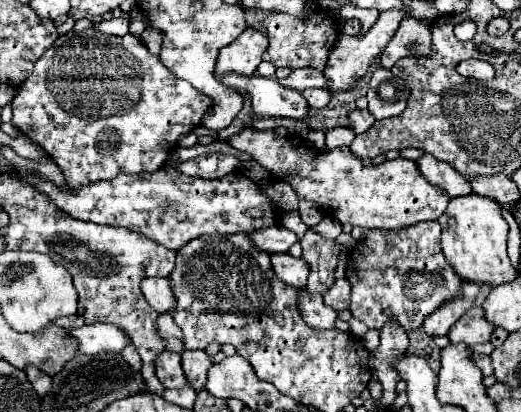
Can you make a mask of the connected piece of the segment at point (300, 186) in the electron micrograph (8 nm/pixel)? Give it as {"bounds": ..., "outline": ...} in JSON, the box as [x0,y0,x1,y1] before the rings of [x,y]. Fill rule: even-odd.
{"bounds":[228,123,448,229],"outline":[[[250,123],[228,139],[232,147],[252,155],[262,167],[266,167],[272,175],[292,185],[298,199],[314,201],[320,205],[330,217],[336,217],[342,225],[366,227],[366,229],[402,229],[422,221],[438,219],[446,205],[448,197],[442,197],[434,185],[430,185],[416,161],[412,159],[392,159],[382,165],[362,165],[362,161],[344,153],[344,147],[336,147],[334,151],[318,151],[304,145],[304,141],[296,137],[280,137],[276,131],[256,131]]]}

